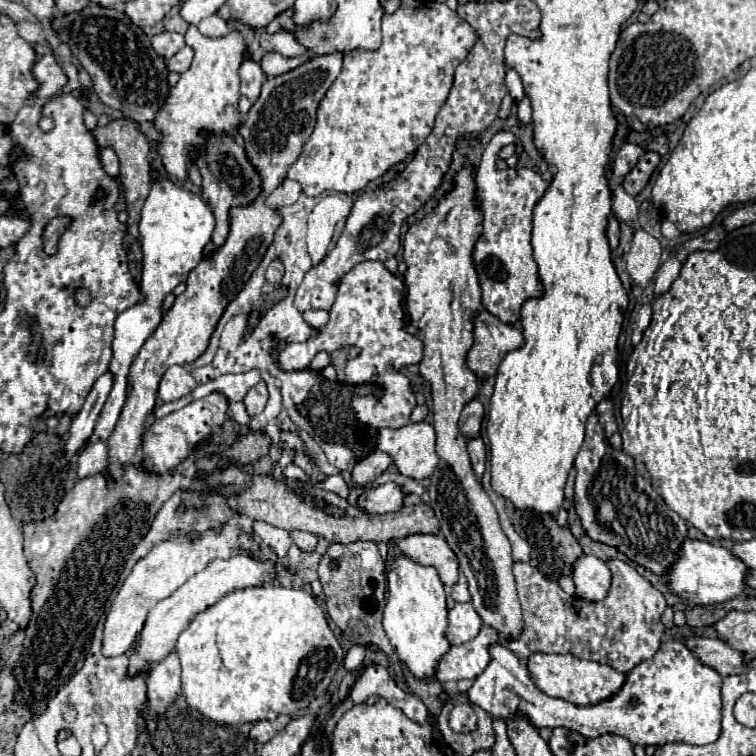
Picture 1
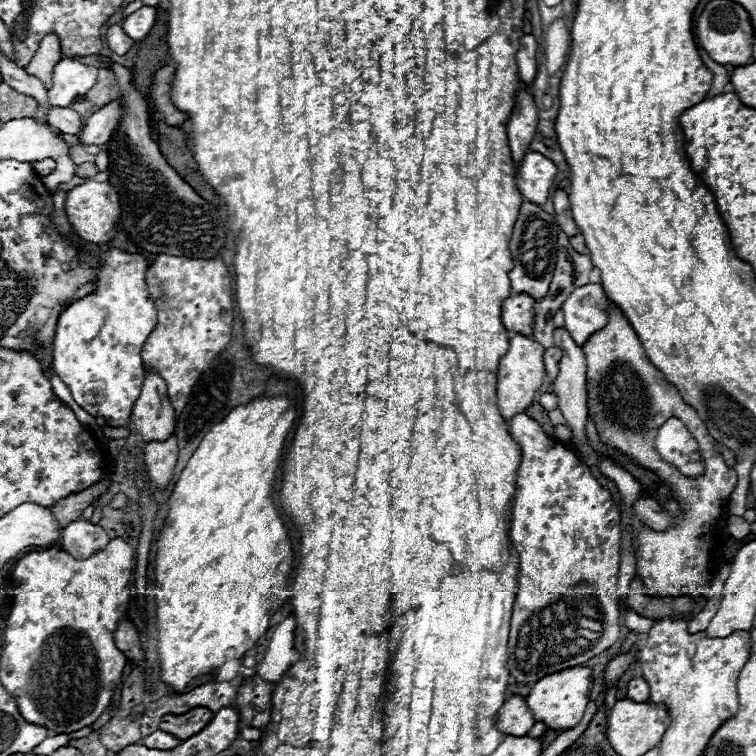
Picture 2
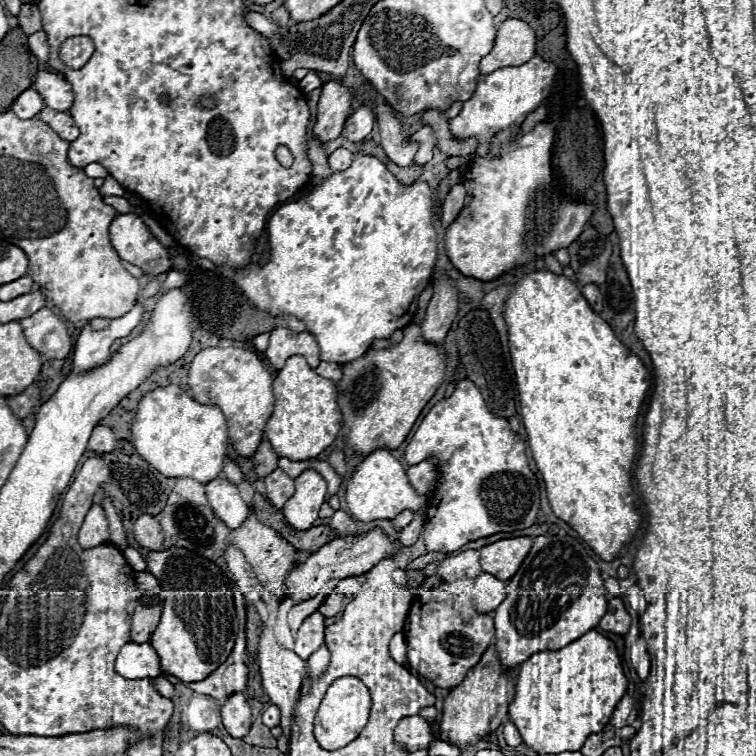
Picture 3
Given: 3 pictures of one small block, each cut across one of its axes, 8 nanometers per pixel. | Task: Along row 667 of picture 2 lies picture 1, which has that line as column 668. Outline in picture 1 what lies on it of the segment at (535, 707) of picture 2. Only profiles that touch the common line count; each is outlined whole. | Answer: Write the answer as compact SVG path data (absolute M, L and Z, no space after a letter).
M686 540L686 544L682 544L682 552L678 552L678 564L670 568L670 576L664 576L664 580L680 598L692 604L712 606L738 598L746 590L748 576L750 568L732 550L702 540Z

